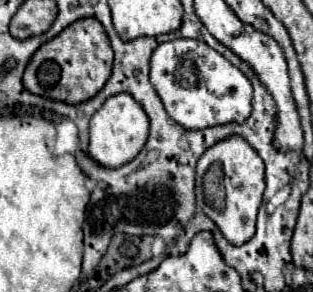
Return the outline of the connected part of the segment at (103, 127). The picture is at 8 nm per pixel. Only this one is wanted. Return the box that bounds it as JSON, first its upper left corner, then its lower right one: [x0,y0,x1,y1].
[89,91,149,167]

